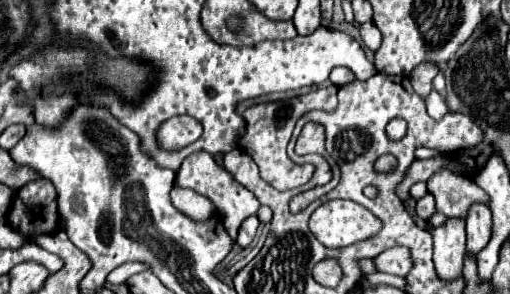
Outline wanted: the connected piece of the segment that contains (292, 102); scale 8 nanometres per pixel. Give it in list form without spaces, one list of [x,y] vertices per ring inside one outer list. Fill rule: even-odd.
[[[327,85],[321,87],[317,91],[311,91],[307,95],[299,95],[287,101],[269,101],[269,103],[257,103],[253,107],[249,107],[243,117],[247,123],[247,133],[243,137],[239,137],[239,149],[243,149],[245,153],[249,153],[253,157],[253,161],[257,163],[261,177],[275,187],[277,191],[287,191],[287,189],[295,189],[303,183],[307,183],[313,177],[315,165],[297,165],[287,157],[287,143],[291,139],[293,127],[297,123],[297,119],[301,115],[305,115],[307,111],[313,109],[323,109],[323,111],[333,111],[337,107],[337,87],[335,85]]]

